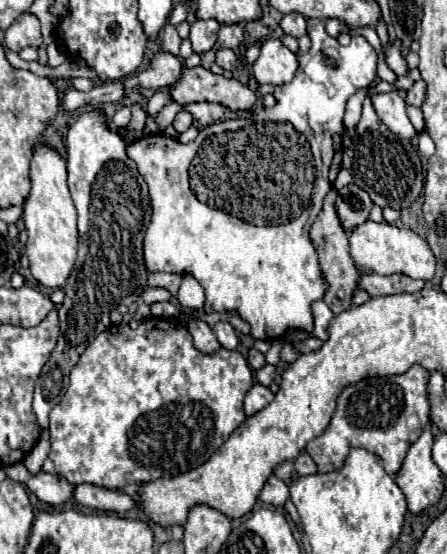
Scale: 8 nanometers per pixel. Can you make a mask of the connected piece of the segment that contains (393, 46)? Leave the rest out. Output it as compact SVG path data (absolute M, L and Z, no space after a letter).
M391 41L385 49L383 49L383 55L385 55L385 63L389 65L389 69L397 75L397 77L403 77L409 73L409 65L407 65L407 59L403 55L403 45L401 41Z

